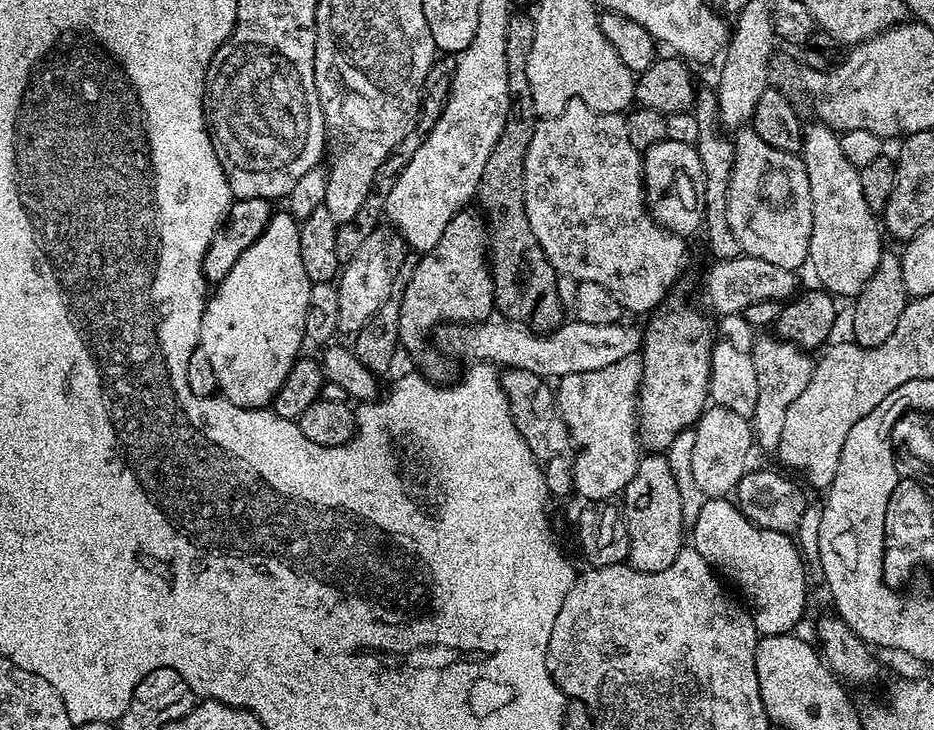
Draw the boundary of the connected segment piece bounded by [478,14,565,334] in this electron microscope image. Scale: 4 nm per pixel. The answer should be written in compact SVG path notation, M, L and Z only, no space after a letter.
M513 14L512 17L508 19L508 29L506 30L506 58L508 59L508 88L513 92L512 105L508 111L506 126L502 126L502 134L498 138L498 142L494 142L494 150L490 150L490 158L486 161L486 170L482 170L482 174L480 175L480 191L478 193L478 204L480 200L480 205L478 205L478 208L484 217L486 225L486 243L488 245L488 262L492 269L492 299L494 301L495 311L505 320L512 320L515 324L526 324L533 332L547 334L551 332L552 329L560 327L562 321L565 319L565 309L560 303L560 295L558 294L558 286L556 285L558 273L553 264L546 258L542 246L538 246L538 238L534 238L534 230L530 230L530 218L526 218L526 202L524 201L524 159L526 158L526 150L530 150L530 138L534 138L534 130L536 129L536 122L538 119L536 107L532 101L532 95L530 94L530 82L526 74L526 62L530 58L530 50L534 46L535 25L536 21L531 15L520 16L520 14Z

